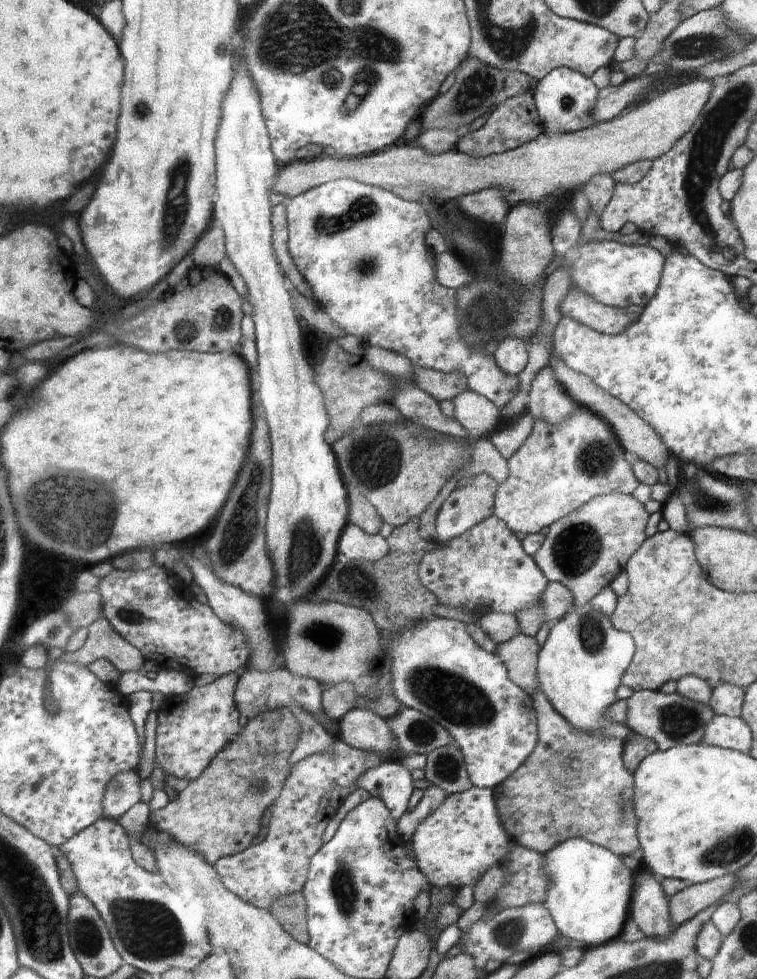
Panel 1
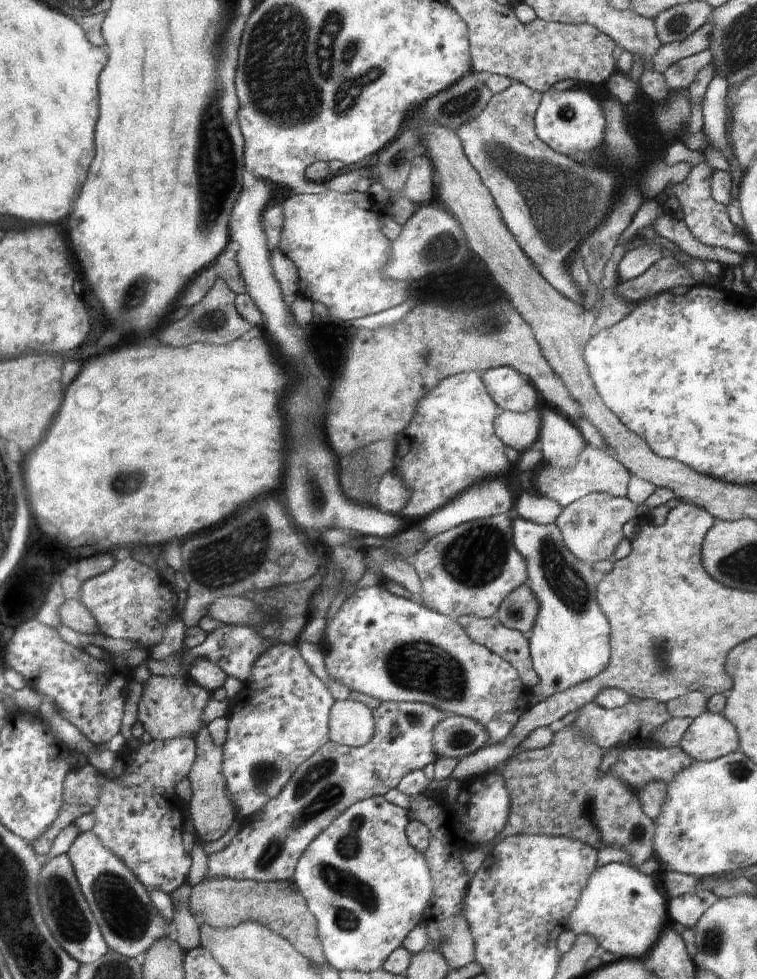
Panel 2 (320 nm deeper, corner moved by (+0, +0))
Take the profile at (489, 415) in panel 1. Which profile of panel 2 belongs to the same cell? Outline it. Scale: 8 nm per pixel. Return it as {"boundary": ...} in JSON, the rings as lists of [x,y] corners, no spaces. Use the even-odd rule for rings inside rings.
{"boundary":[[[536,409],[529,412],[504,410],[496,419],[496,432],[506,447],[524,452],[540,440],[541,414]]]}

